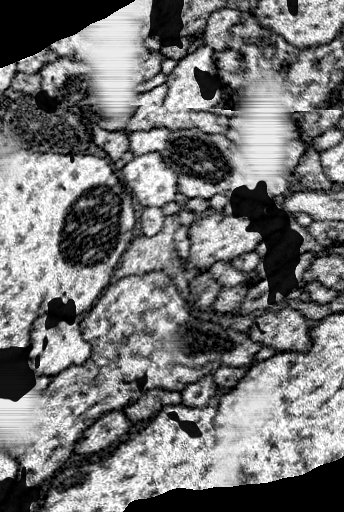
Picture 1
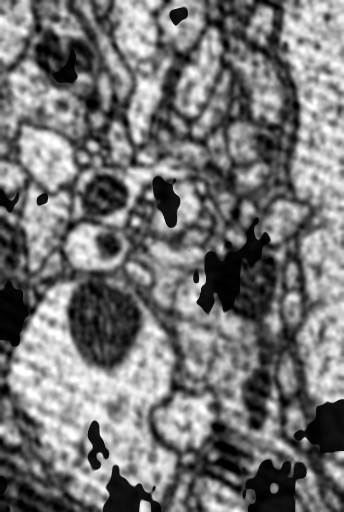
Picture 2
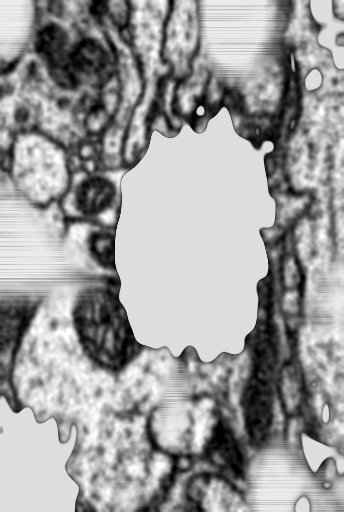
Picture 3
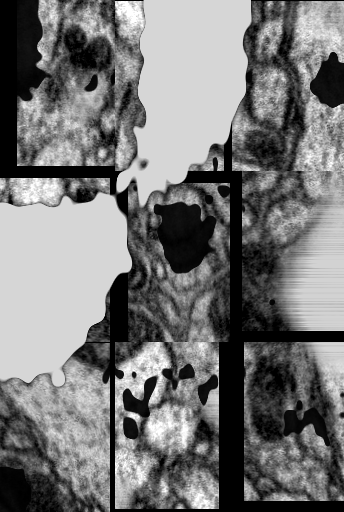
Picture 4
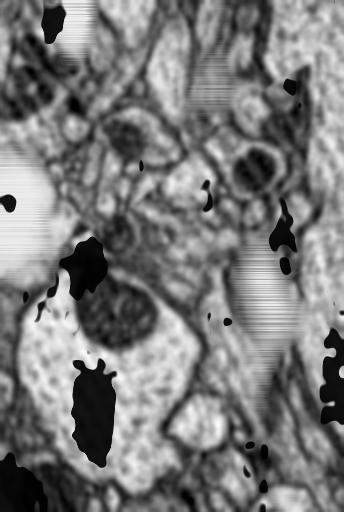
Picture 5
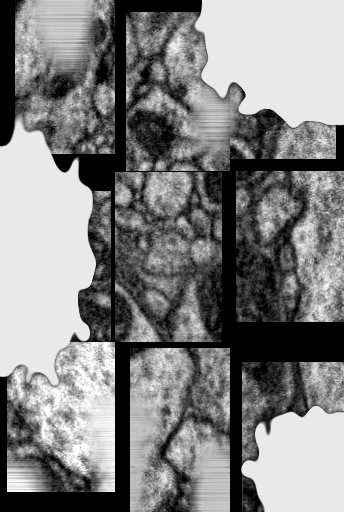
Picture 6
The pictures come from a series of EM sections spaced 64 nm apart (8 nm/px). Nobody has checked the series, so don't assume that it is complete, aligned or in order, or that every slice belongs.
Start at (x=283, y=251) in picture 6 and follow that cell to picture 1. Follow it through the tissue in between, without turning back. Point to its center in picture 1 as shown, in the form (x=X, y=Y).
(x=226, y=377)

